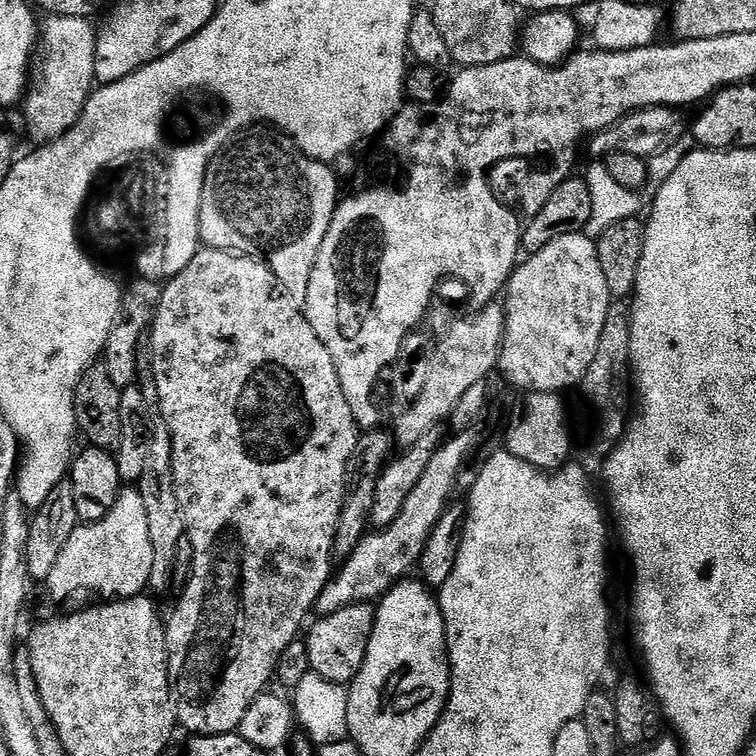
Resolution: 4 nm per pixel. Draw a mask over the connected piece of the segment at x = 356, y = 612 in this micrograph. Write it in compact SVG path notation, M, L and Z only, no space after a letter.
M368 602L351 604L335 611L334 614L320 616L307 629L305 643L309 669L332 683L349 685L357 676L358 670L368 649L369 634L373 630L375 607Z

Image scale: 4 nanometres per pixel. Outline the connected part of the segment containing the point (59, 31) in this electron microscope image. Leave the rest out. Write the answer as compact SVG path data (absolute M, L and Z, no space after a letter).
M49 15L47 17L48 20L39 25L38 28L38 55L34 60L34 67L30 72L30 83L26 88L26 95L22 101L22 109L24 108L24 120L28 123L28 132L33 136L37 141L35 142L37 145L43 146L51 141L58 139L60 136L66 135L72 127L78 122L78 118L84 112L84 107L86 106L86 102L88 101L89 96L92 95L94 91L94 85L97 83L96 71L94 70L94 58L96 57L96 33L97 29L92 28L93 21L91 19L85 18L83 16L54 16Z

